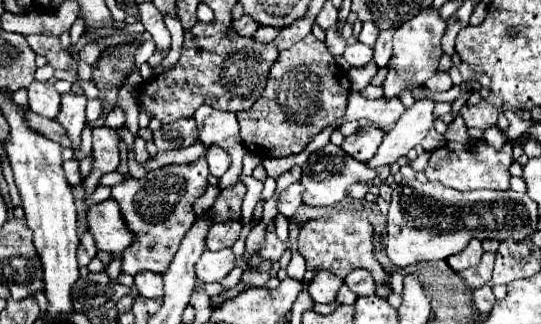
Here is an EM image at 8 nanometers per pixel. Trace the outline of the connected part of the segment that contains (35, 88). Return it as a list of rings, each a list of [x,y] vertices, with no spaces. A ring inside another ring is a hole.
[[[33,80],[29,90],[29,108],[35,114],[41,114],[45,118],[55,118],[59,112],[59,92],[51,82],[37,82]]]

